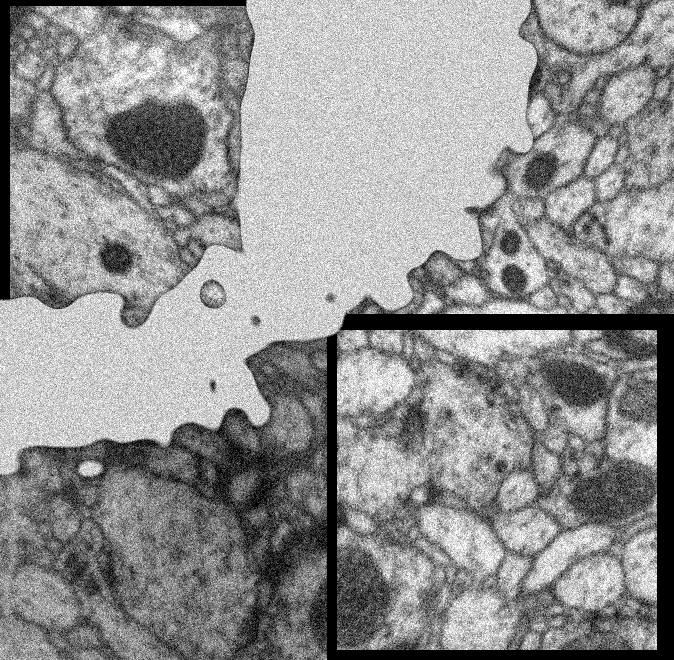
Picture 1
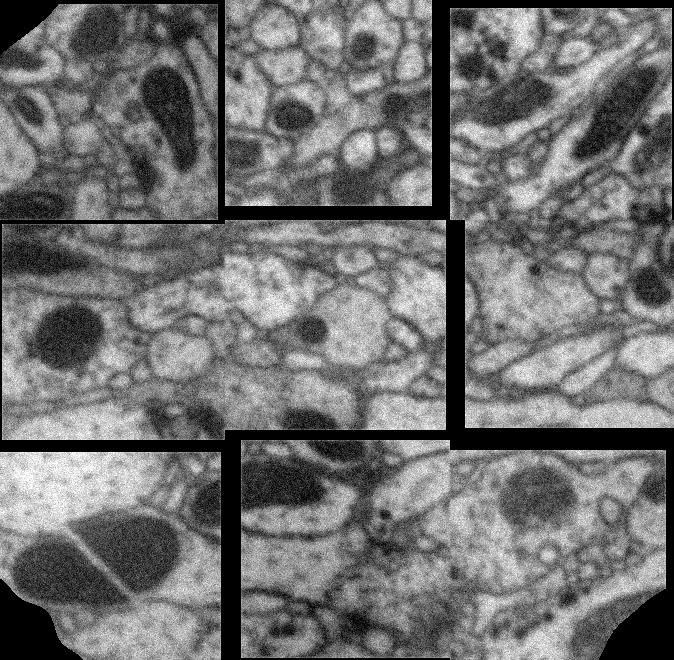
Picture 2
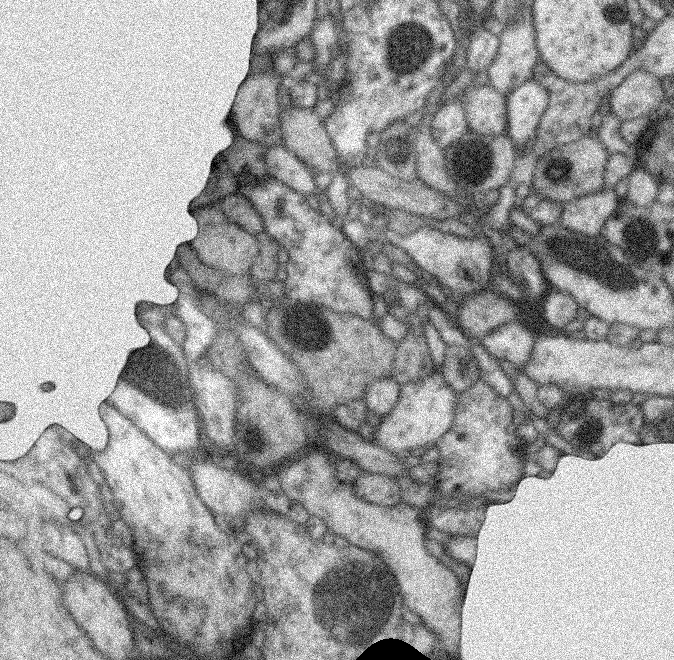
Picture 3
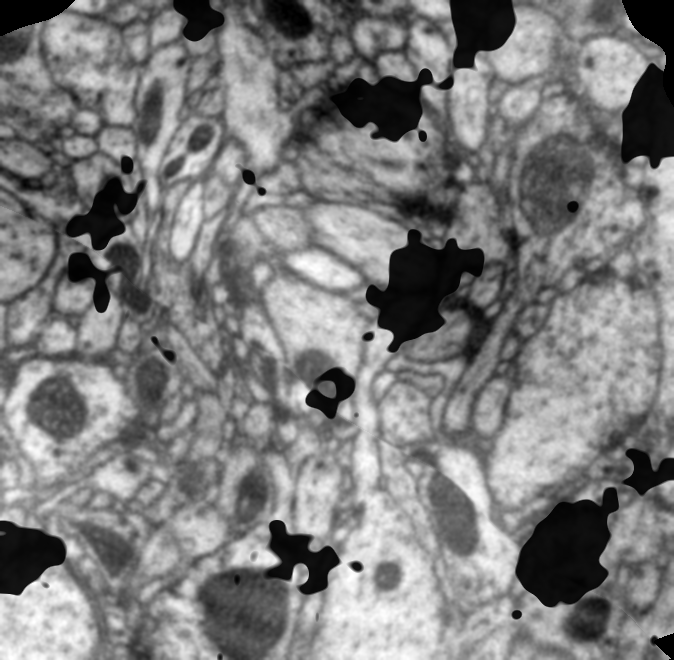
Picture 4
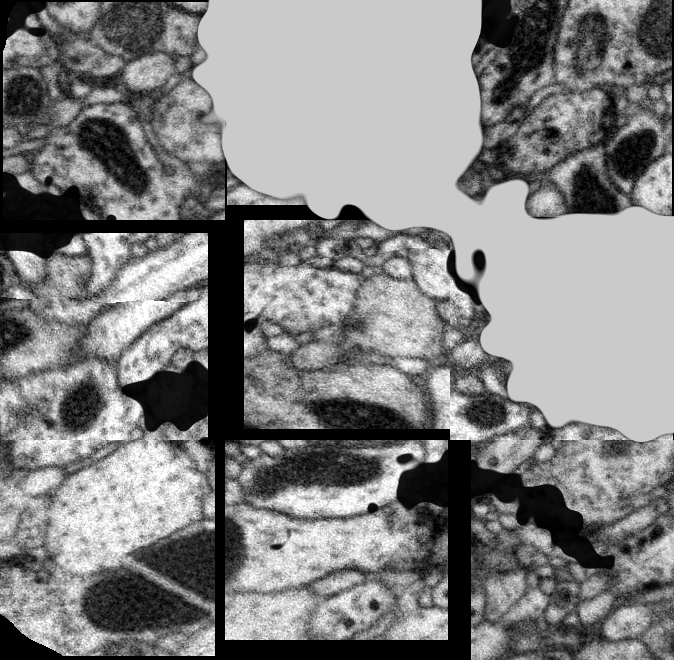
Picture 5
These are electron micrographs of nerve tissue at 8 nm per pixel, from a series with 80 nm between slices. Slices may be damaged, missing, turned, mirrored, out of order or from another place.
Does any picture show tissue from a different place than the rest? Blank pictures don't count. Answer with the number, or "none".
none

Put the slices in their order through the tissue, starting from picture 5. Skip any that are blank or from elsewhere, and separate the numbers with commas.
5, 2, 3, 4, 1

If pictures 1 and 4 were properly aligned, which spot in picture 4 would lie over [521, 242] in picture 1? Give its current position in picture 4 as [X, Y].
[167, 155]

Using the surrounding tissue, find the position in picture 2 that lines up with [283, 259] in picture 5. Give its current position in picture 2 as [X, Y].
[291, 257]

